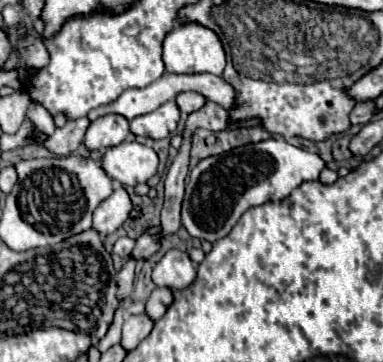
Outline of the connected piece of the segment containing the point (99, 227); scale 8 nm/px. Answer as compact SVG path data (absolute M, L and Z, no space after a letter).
M120 187L104 203L98 205L98 209L94 213L94 229L104 235L114 233L116 229L120 229L124 225L124 221L130 217L130 213L132 213L130 195L126 193L124 187Z

